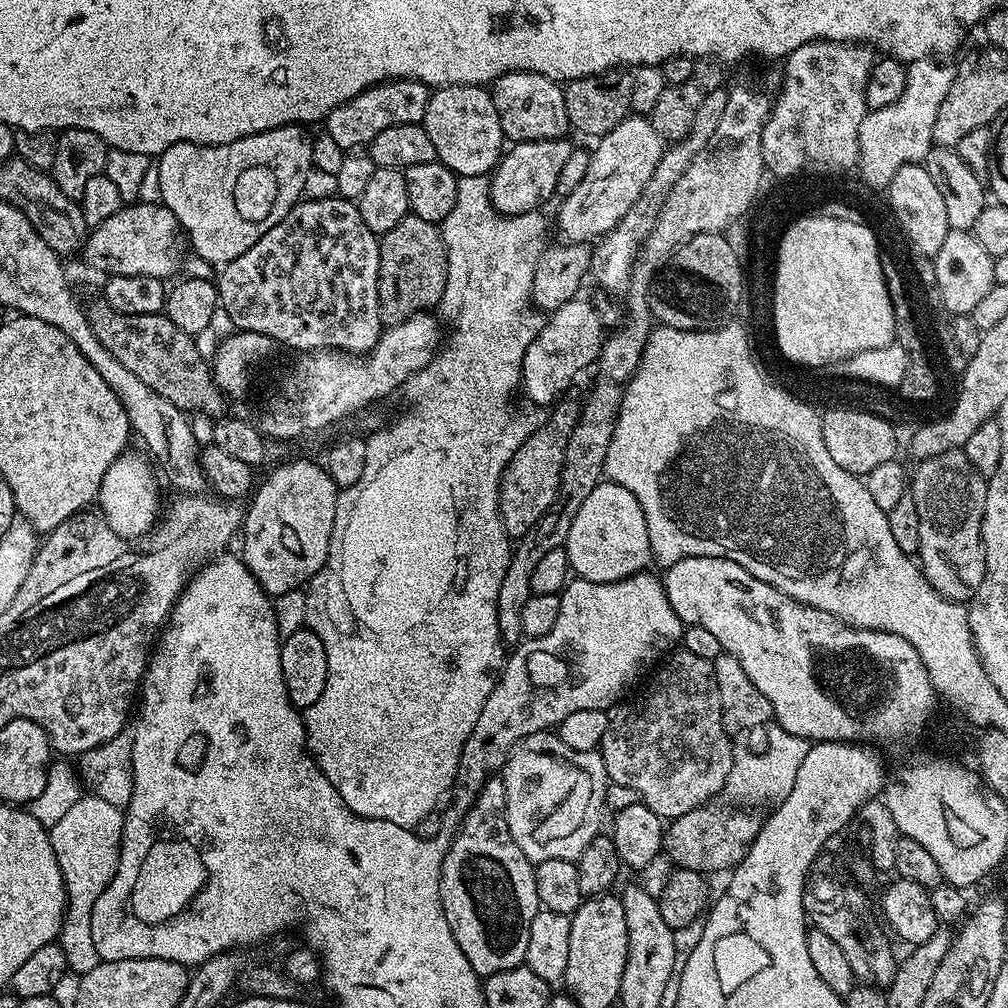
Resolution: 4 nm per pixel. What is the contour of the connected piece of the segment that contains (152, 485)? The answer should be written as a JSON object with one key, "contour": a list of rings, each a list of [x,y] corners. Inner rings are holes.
{"contour":[[[127,452],[117,456],[102,478],[98,511],[110,526],[110,530],[114,530],[114,534],[125,538],[139,538],[152,531],[161,515],[162,504],[160,508],[160,492],[156,489],[157,473],[153,465],[147,459],[144,461],[138,453]]]}

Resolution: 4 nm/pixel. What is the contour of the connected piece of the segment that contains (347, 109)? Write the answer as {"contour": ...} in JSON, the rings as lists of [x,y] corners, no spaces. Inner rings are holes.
{"contour":[[[386,80],[335,108],[326,117],[326,134],[346,150],[363,149],[374,138],[378,138],[382,130],[390,130],[390,126],[423,124],[429,95],[429,85],[420,80]]]}

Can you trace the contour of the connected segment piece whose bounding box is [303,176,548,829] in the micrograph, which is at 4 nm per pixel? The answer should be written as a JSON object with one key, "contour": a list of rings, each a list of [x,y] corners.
{"contour":[[[462,176],[458,179],[458,198],[454,201],[454,210],[450,210],[443,224],[439,225],[446,246],[448,273],[444,299],[440,301],[438,308],[439,311],[444,311],[443,319],[446,324],[448,319],[452,333],[445,344],[443,341],[439,345],[428,365],[408,379],[406,393],[408,392],[409,398],[412,399],[408,412],[402,413],[389,428],[367,437],[366,466],[362,466],[362,476],[358,478],[358,482],[354,482],[337,495],[328,557],[318,574],[308,581],[304,592],[304,623],[314,634],[318,634],[318,638],[322,638],[328,663],[326,690],[322,690],[318,702],[314,702],[314,706],[310,706],[303,713],[308,750],[322,774],[326,774],[326,778],[330,780],[334,790],[338,790],[342,802],[351,812],[371,820],[394,822],[403,828],[415,829],[416,824],[426,818],[426,814],[437,811],[436,803],[444,795],[444,799],[449,795],[456,782],[460,751],[464,749],[469,734],[474,730],[474,722],[478,722],[478,714],[482,706],[486,706],[486,698],[490,698],[490,690],[494,690],[506,659],[506,645],[498,624],[498,592],[502,586],[502,578],[506,578],[506,570],[512,561],[513,545],[500,521],[498,493],[504,467],[512,461],[514,454],[522,446],[522,442],[526,442],[530,433],[527,422],[512,413],[512,395],[515,394],[516,388],[518,392],[522,384],[526,350],[540,333],[545,321],[545,317],[532,305],[532,283],[536,264],[540,260],[541,252],[546,248],[544,235],[548,232],[548,224],[544,221],[543,211],[540,210],[523,212],[517,216],[498,215],[488,193],[489,183],[488,176]]]}

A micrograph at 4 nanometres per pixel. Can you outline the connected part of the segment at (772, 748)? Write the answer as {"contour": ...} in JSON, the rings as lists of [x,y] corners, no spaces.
{"contour":[[[772,726],[766,732],[766,747],[763,750],[748,750],[735,757],[728,775],[728,783],[724,786],[723,795],[729,796],[736,806],[756,806],[752,804],[775,805],[784,800],[790,790],[794,790],[794,777],[798,774],[798,766],[802,766],[810,744],[798,734],[790,734],[779,726]]]}

